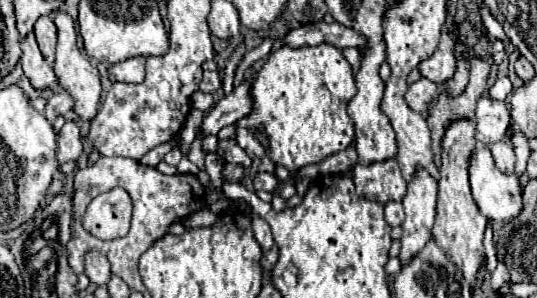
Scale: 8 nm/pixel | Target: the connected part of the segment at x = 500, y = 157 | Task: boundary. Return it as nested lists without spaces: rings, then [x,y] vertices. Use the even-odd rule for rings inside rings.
[[[499,141],[495,145],[487,145],[491,149],[491,155],[495,159],[495,165],[499,171],[503,173],[513,173],[513,165],[515,165],[515,153],[513,147],[507,141]]]

